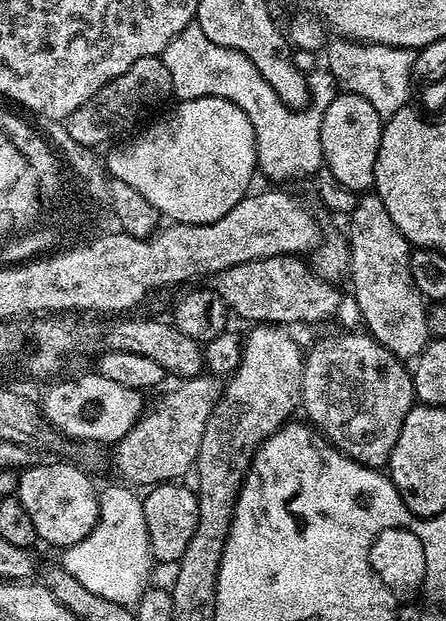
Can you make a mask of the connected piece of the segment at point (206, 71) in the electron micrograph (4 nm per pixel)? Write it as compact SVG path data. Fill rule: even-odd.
M194 24L182 28L182 32L170 40L162 57L166 68L170 68L172 93L180 102L195 98L221 98L242 108L245 123L254 128L257 171L272 181L269 183L284 184L287 178L298 174L312 176L325 165L320 129L326 108L337 96L331 70L321 68L316 75L311 75L310 82L314 89L310 112L293 112L282 104L282 100L278 100L278 92L262 80L262 72L258 72L258 68L254 68L242 52L234 52L230 48L222 48L222 44L214 44L214 40L206 40L202 28Z

